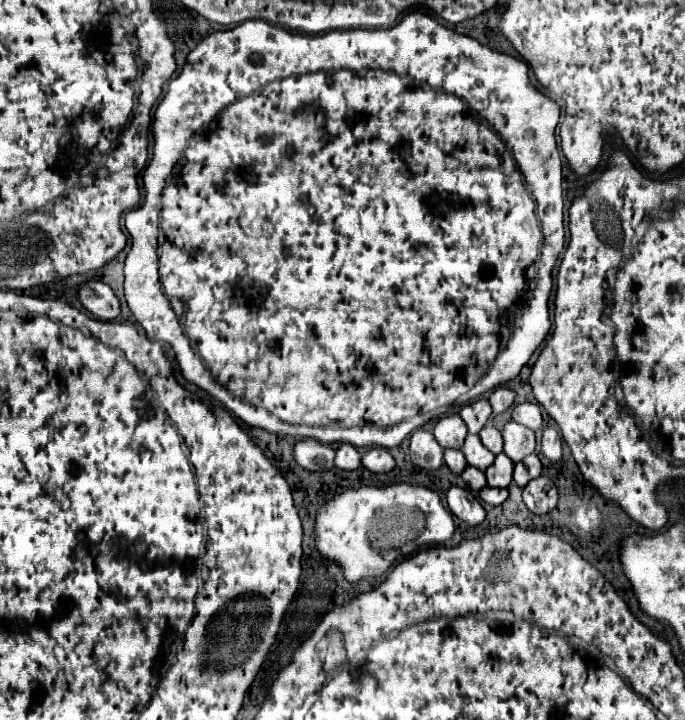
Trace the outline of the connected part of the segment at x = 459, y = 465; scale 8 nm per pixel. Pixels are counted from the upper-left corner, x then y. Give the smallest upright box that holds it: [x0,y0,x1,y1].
[444,449,468,475]

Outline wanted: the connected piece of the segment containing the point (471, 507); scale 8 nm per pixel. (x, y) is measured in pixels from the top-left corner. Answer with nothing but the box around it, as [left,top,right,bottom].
[448,487,486,525]

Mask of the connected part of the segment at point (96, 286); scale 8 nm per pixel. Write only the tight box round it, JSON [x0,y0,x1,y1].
[78,281,120,321]

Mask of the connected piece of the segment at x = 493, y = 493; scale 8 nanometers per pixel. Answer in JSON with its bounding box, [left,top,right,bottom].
[478,487,508,505]

